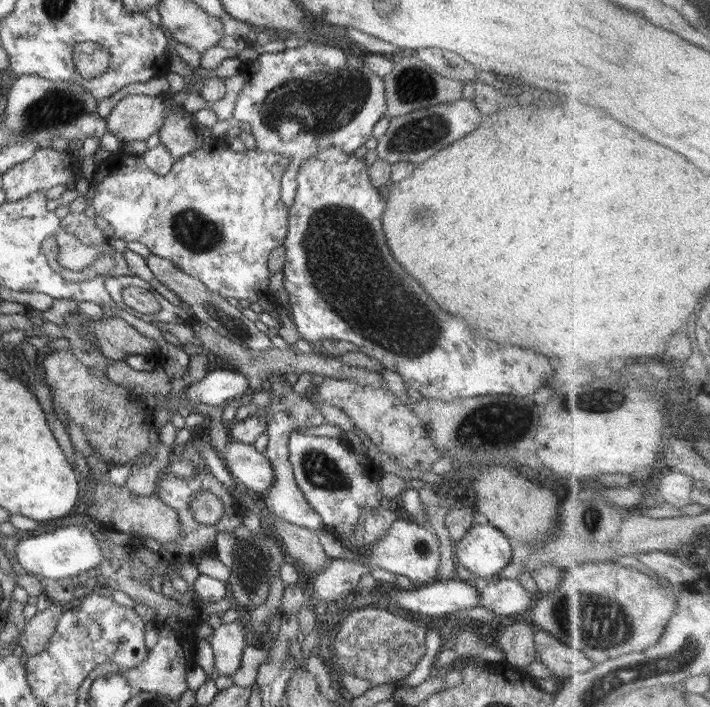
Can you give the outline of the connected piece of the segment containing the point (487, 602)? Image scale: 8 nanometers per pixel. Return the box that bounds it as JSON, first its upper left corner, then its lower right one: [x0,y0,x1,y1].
[479,578,534,616]

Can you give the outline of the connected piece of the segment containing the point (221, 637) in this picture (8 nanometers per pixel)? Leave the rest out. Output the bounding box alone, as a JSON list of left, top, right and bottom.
[208,619,246,677]

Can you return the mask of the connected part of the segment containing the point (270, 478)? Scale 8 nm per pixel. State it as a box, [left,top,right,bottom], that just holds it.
[223,439,274,496]

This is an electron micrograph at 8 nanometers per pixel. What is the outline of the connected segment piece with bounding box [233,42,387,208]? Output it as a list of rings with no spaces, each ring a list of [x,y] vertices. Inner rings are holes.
[[[308,42],[296,48],[286,47],[276,53],[260,51],[255,60],[244,62],[242,73],[246,84],[237,98],[233,121],[250,124],[256,149],[278,153],[290,159],[289,167],[281,178],[281,199],[288,208],[293,205],[296,196],[298,169],[309,156],[332,146],[346,154],[354,153],[370,140],[374,126],[387,113],[383,79],[376,76],[369,68],[364,68],[360,58],[352,56],[342,47],[334,48]]]

